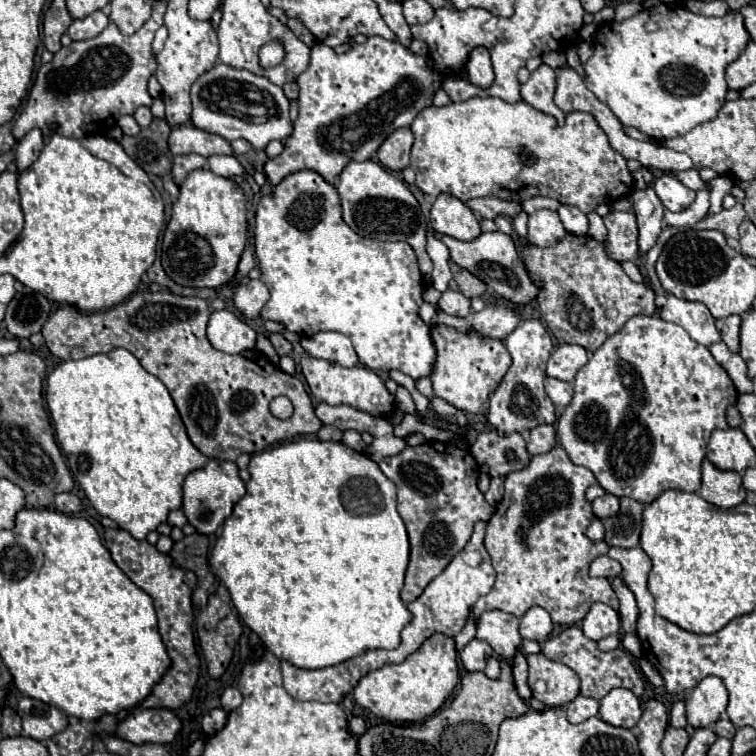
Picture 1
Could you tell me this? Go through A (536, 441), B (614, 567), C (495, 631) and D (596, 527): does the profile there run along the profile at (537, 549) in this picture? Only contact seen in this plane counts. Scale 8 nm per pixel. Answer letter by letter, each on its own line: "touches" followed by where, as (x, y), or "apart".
A: touches (545, 452)
B: touches (589, 566)
C: touches (498, 610)
D: touches (588, 536)

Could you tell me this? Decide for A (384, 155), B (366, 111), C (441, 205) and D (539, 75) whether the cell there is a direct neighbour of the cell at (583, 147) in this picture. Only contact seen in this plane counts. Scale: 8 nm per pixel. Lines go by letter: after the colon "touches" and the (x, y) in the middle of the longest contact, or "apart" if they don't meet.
A: touches (411, 146)
B: touches (418, 113)
C: touches (450, 194)
D: touches (545, 112)

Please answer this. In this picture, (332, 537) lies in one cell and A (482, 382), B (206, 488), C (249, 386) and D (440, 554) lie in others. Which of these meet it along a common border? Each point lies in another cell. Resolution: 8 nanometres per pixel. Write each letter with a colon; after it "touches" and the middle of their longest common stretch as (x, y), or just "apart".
A: apart
B: touches (232, 507)
C: touches (271, 445)
D: touches (399, 515)

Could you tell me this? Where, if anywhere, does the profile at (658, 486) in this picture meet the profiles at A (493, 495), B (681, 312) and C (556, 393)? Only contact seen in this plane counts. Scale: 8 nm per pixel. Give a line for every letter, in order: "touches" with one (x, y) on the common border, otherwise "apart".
A: apart
B: touches (684, 330)
C: touches (572, 396)

